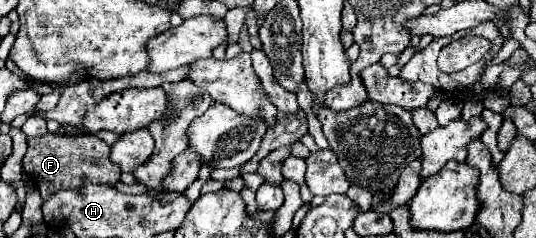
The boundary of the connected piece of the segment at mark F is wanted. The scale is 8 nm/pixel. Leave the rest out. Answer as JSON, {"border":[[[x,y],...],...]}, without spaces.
{"border":[[[44,134],[28,138],[28,152],[22,160],[24,172],[34,180],[42,198],[54,194],[54,190],[84,186],[84,184],[108,184],[116,186],[120,182],[120,170],[108,158],[110,146],[92,134],[66,136],[66,134]]]}

